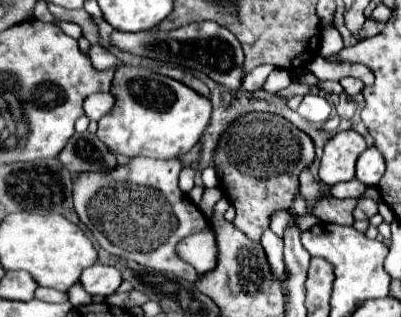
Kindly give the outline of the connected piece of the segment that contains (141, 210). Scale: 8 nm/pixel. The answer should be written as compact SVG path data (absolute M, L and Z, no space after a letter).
M137 156L107 172L77 174L73 178L75 210L101 248L109 254L133 260L151 270L171 272L193 282L197 272L191 264L177 256L175 246L185 236L203 230L207 222L199 208L179 190L177 178L181 170L183 162L179 158L153 160Z

